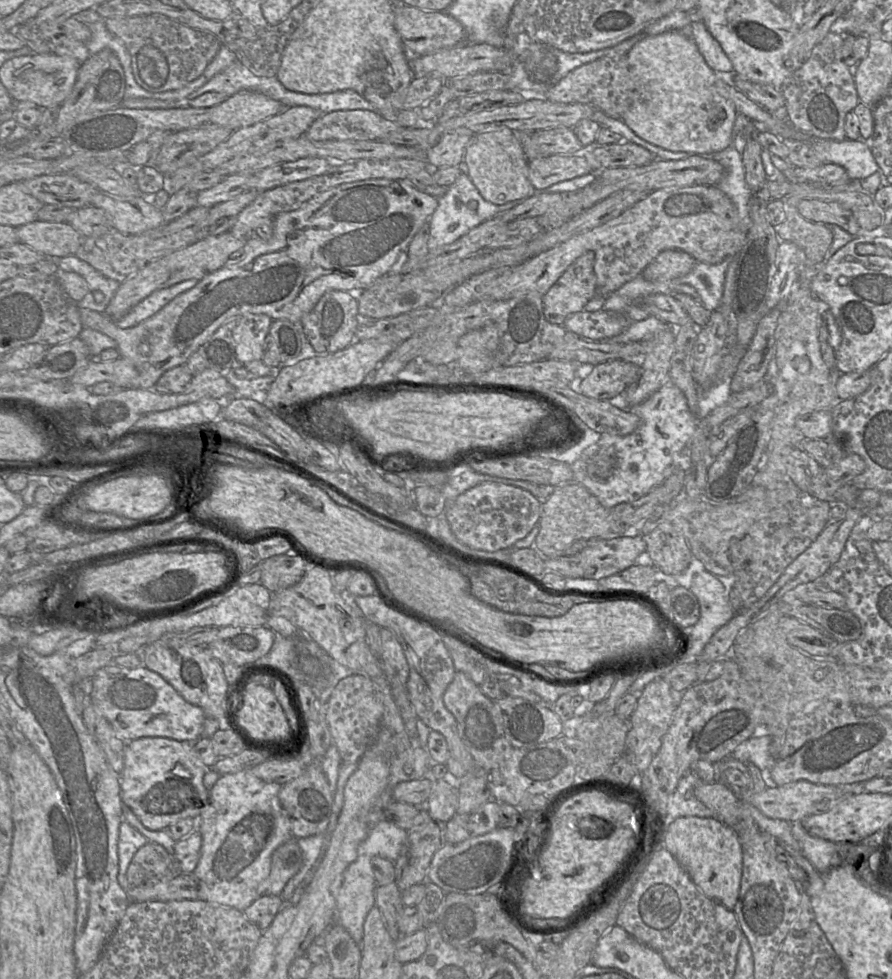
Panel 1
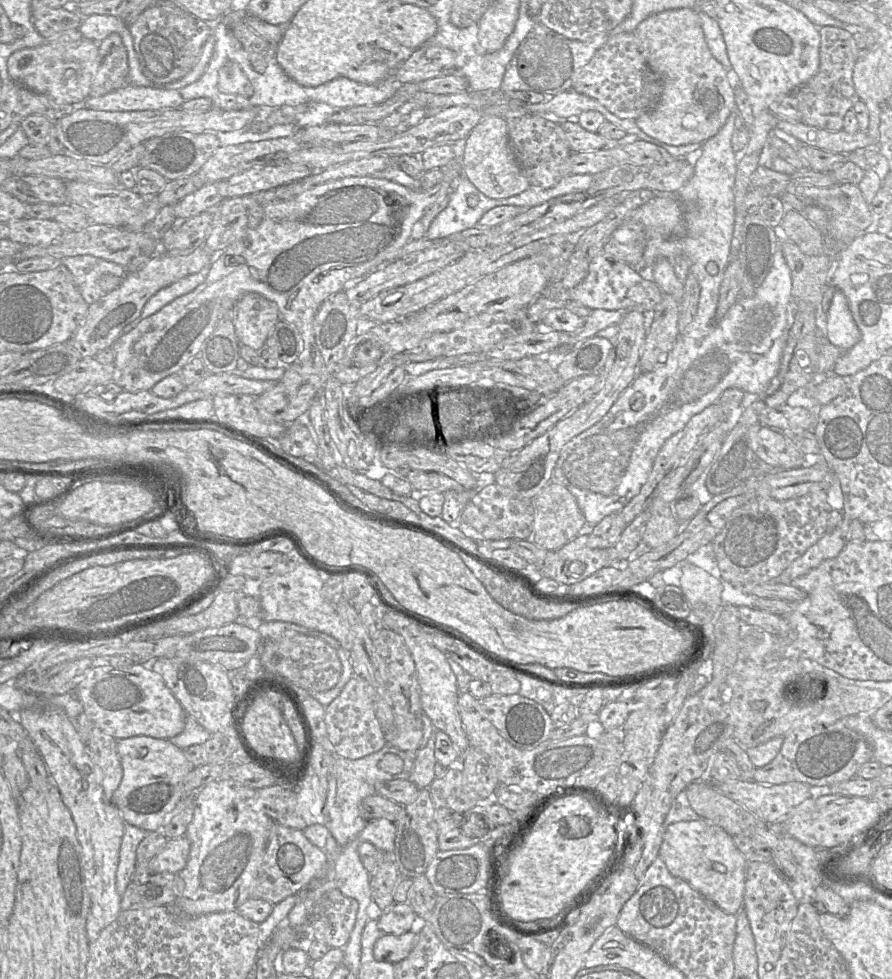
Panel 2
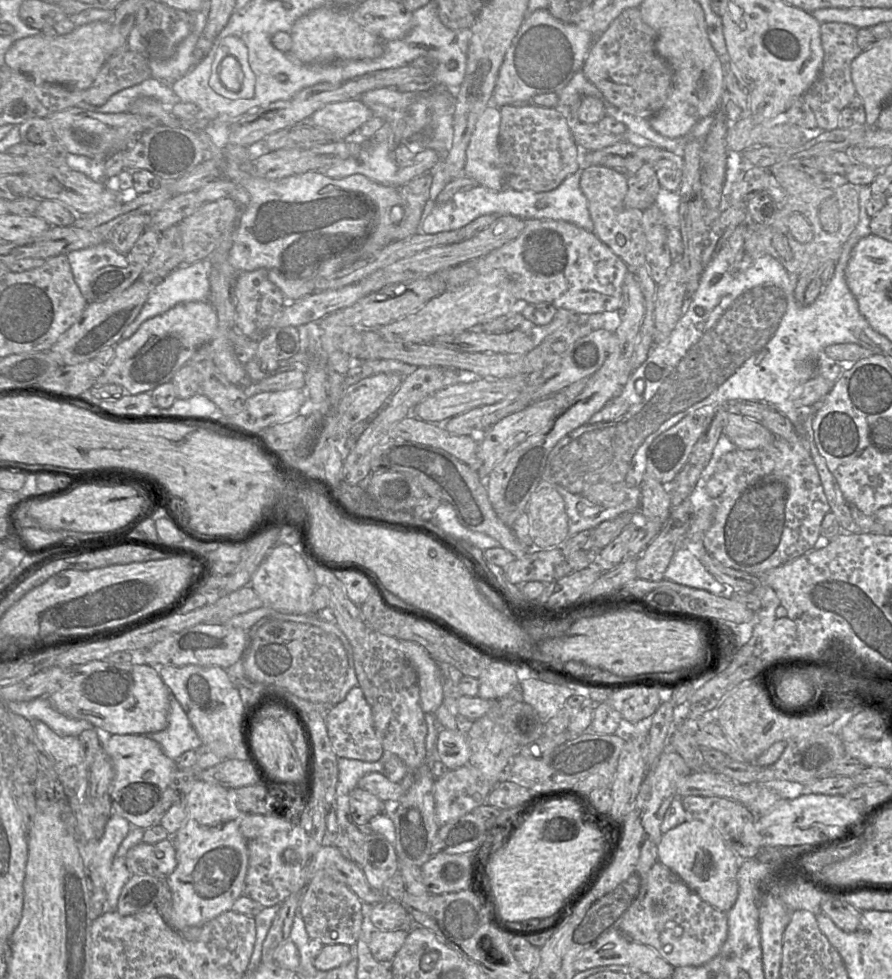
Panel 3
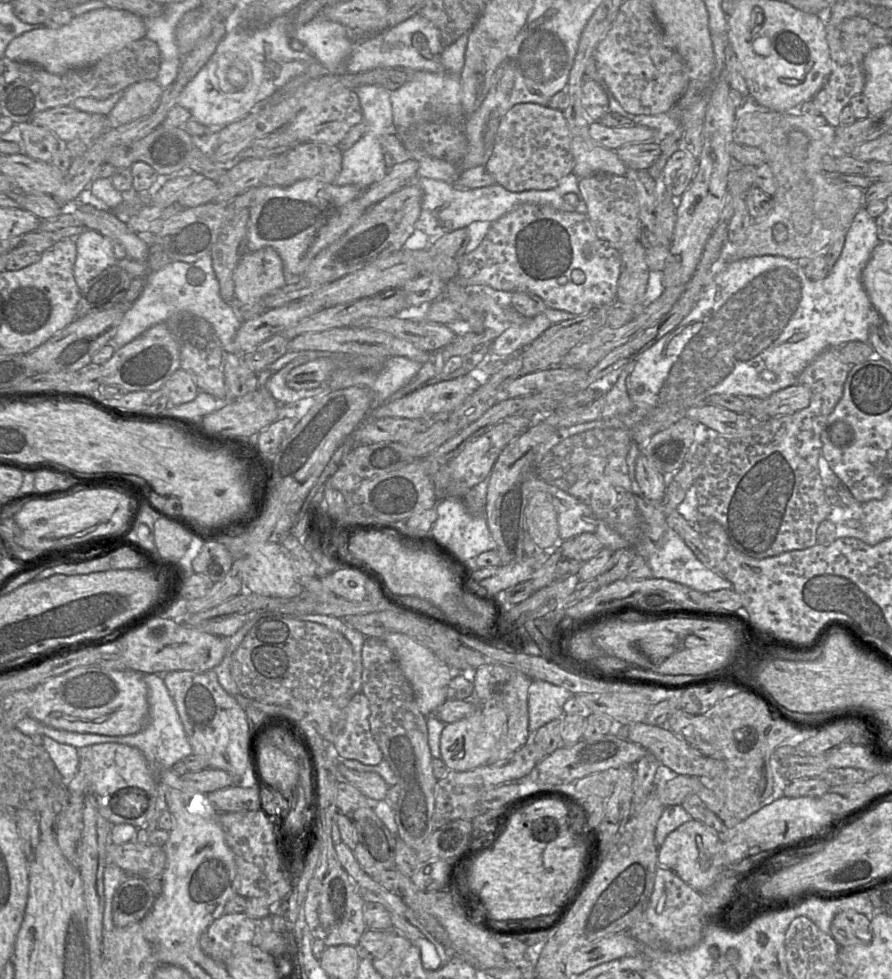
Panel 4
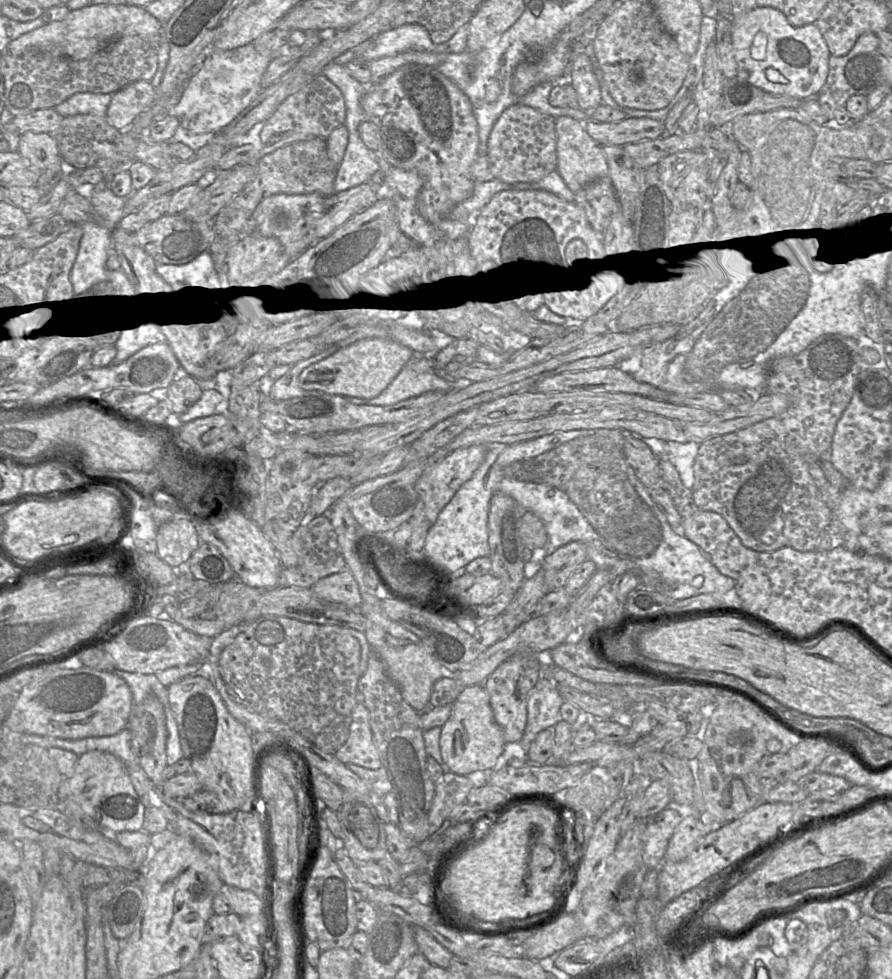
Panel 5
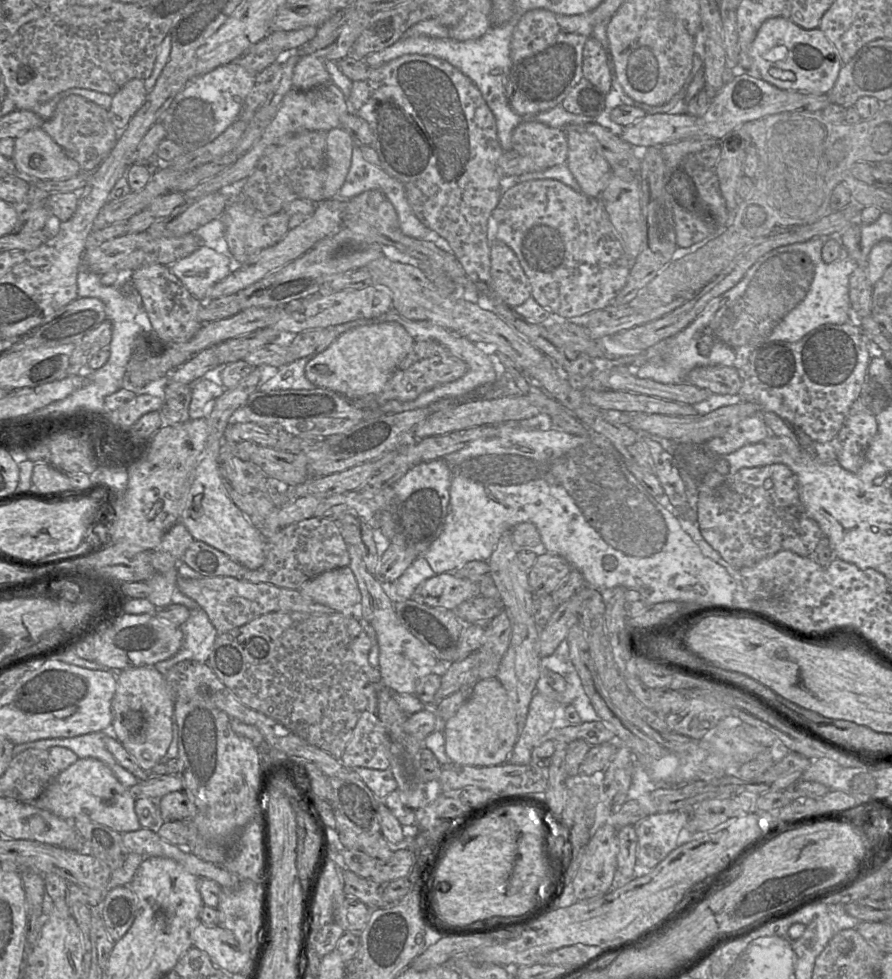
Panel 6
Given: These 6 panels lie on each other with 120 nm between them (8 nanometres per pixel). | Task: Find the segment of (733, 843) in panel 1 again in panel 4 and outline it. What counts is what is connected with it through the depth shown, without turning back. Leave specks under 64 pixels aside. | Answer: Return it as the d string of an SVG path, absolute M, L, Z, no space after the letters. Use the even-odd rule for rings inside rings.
M691 819L677 827L658 848L658 865L676 873L699 893L705 893L723 867L723 843L717 833L699 820Z

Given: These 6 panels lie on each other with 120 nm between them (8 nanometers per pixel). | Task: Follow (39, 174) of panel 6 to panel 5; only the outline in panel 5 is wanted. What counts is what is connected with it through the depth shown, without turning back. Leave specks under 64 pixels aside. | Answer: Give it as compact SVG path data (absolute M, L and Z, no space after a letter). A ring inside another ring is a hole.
M26 132L22 134L18 153L40 171L62 162L56 140L49 133Z

